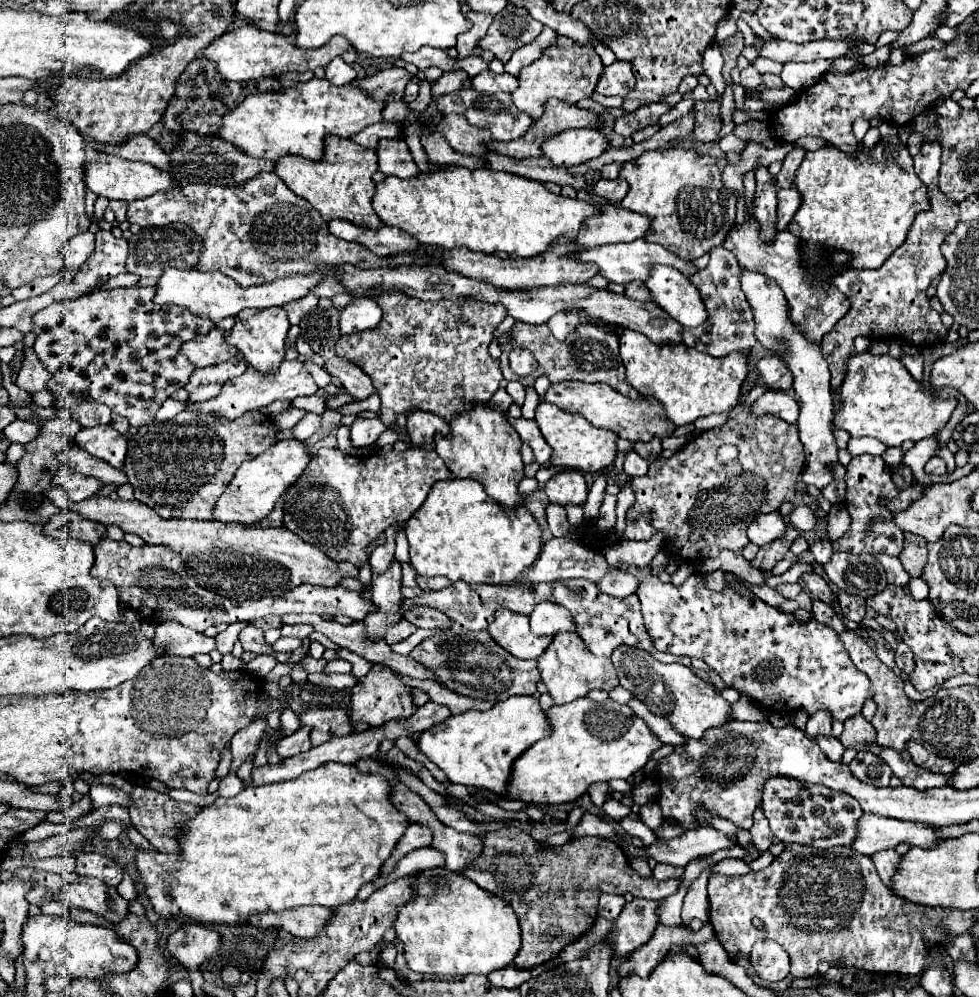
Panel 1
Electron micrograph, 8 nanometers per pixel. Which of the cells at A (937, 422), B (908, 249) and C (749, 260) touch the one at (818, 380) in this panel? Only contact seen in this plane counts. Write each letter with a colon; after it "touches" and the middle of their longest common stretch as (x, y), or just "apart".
A: touches (833, 415)
B: touches (824, 356)
C: touches (787, 303)

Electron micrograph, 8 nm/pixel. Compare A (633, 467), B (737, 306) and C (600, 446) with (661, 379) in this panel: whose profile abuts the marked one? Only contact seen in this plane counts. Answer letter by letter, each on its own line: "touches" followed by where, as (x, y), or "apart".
A: apart
B: touches (710, 354)
C: apart

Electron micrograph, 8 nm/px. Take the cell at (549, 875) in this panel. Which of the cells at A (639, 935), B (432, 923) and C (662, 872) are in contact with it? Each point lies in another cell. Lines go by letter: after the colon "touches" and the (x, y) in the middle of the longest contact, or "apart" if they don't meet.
A: touches (647, 898)
B: touches (505, 903)
C: touches (666, 879)

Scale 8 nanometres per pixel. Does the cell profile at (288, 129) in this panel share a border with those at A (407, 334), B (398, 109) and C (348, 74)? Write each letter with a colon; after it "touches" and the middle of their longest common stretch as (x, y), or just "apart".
A: apart
B: touches (381, 112)
C: touches (336, 84)

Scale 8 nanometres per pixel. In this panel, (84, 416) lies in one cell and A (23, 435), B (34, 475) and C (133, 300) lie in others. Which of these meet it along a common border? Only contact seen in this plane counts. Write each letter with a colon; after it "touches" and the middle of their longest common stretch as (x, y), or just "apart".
A: apart
B: touches (78, 421)
C: touches (96, 402)

